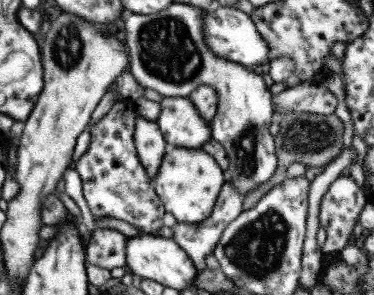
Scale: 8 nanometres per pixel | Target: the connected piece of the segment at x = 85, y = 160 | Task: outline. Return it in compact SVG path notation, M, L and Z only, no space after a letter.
M122 97L118 100L105 116L98 120L95 126L88 127L90 132L89 146L79 160L75 163L75 168L81 177L83 186L83 196L89 205L89 210L93 217L115 218L128 222L131 226L139 229L140 234L156 235L157 231L164 226L163 216L165 208L159 199L150 176L145 167L141 164L134 141L134 128L136 121L137 103L131 98Z

